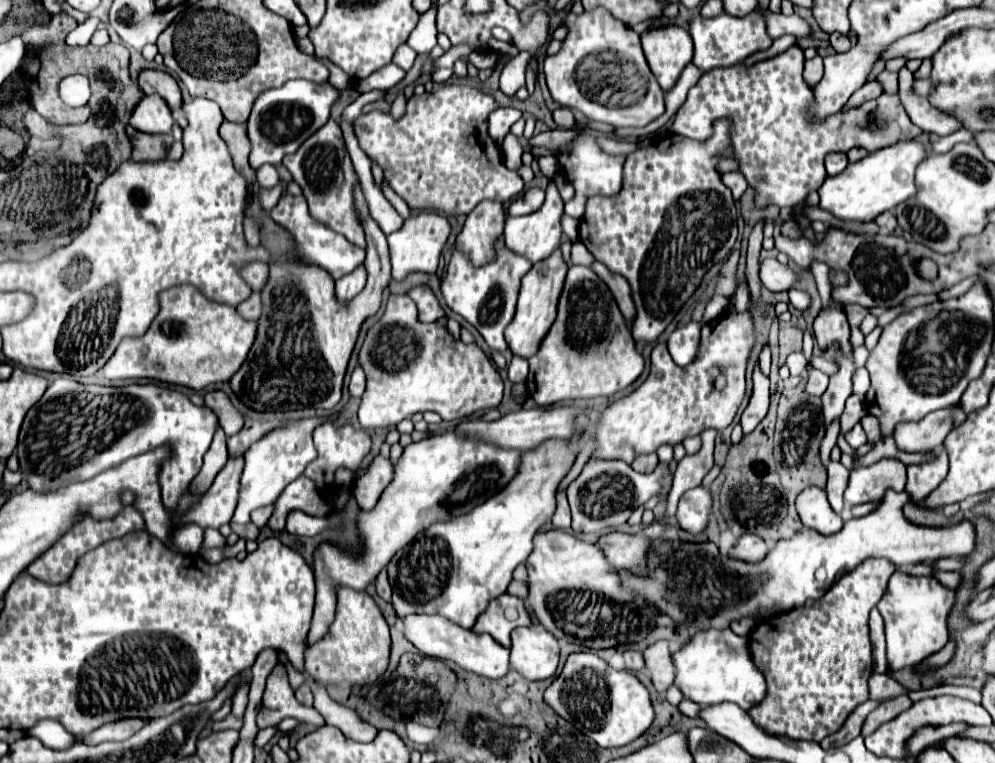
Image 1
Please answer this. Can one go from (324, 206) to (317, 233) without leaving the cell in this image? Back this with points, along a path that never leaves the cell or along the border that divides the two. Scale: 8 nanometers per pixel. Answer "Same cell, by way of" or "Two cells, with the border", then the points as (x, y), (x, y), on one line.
Two cells, with the border (303, 194), (305, 200), (307, 200), (307, 206), (309, 206), (309, 214), (317, 222), (342, 234), (349, 242), (356, 244), (359, 248), (365, 249)

